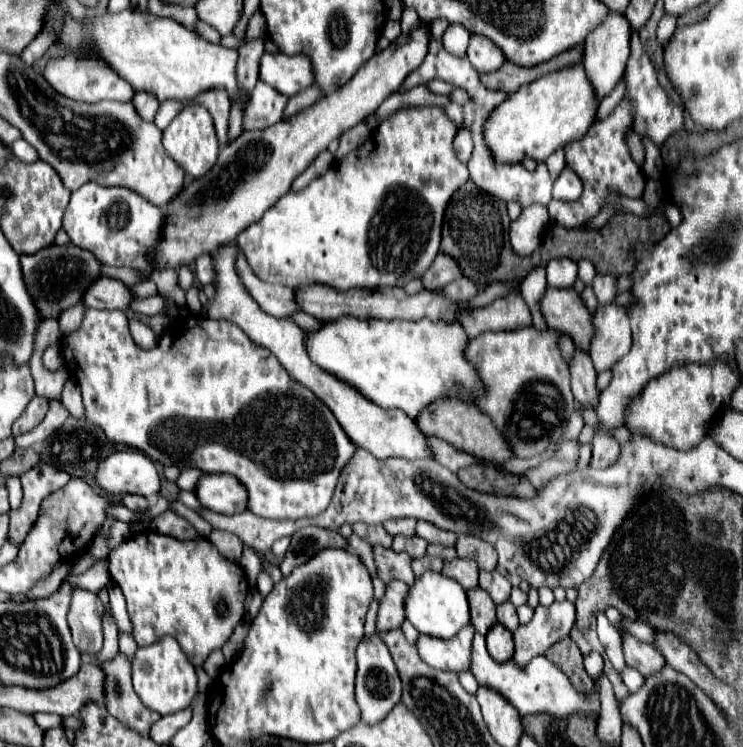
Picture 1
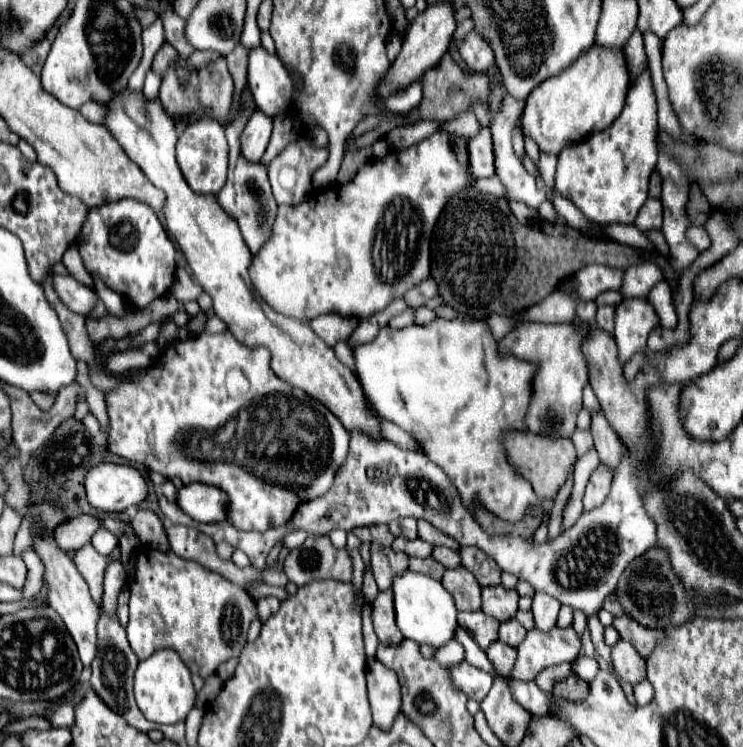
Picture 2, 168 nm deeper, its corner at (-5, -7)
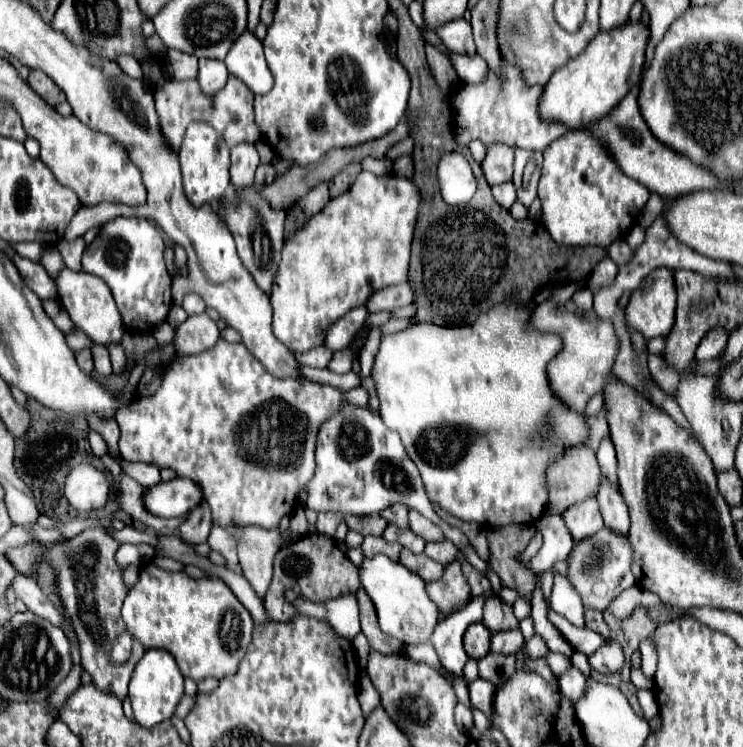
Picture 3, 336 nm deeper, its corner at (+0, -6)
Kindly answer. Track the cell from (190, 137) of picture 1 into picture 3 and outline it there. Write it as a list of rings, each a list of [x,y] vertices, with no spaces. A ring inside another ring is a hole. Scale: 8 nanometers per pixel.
[[[193,122],[187,128],[181,150],[179,150],[179,162],[181,162],[185,196],[189,198],[189,202],[193,206],[211,204],[225,194],[225,190],[231,182],[231,176],[229,176],[229,166],[231,166],[229,148],[227,148],[225,140],[221,138],[221,134],[217,130],[213,130],[209,124]]]

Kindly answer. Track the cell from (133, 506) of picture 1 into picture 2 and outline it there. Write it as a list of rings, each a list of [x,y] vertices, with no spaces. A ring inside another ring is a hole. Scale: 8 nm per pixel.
[[[144,509],[138,511],[132,519],[132,527],[134,527],[134,531],[138,533],[138,539],[144,545],[152,545],[154,549],[170,549],[164,525],[156,517],[156,513],[144,511]]]

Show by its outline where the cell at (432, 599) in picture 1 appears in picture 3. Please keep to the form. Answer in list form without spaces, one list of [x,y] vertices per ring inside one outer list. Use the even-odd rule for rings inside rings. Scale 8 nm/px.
[[[373,556],[361,562],[359,580],[375,606],[379,626],[385,634],[399,638],[407,646],[423,644],[429,640],[433,628],[437,626],[439,612],[425,592],[425,582],[415,572],[409,572],[403,564],[393,562],[387,556]]]

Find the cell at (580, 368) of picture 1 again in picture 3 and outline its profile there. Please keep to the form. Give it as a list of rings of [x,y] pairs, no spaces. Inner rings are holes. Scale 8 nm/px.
[[[607,478],[601,482],[601,492],[597,494],[597,502],[601,506],[603,526],[619,536],[629,536],[629,514],[619,490],[613,490]]]

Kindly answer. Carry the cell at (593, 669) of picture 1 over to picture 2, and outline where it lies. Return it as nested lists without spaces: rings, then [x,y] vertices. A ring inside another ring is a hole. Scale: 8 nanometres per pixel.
[[[578,657],[576,663],[574,663],[574,671],[578,673],[578,677],[582,677],[584,681],[592,681],[598,671],[600,671],[600,665],[594,657]]]

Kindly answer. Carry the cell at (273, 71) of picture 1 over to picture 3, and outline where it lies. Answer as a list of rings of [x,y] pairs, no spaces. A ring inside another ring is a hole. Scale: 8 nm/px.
[[[245,32],[245,36],[239,36],[223,62],[229,74],[239,78],[253,94],[267,94],[273,88],[273,76],[263,56],[263,44],[255,34]]]

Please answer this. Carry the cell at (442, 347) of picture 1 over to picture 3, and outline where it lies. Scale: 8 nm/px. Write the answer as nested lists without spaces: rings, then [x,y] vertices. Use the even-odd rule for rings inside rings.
[[[509,296],[501,304],[493,306],[491,310],[483,312],[471,326],[461,328],[437,328],[435,324],[415,324],[413,328],[389,334],[381,338],[381,348],[377,352],[377,360],[373,366],[373,378],[377,382],[377,396],[381,402],[381,418],[383,422],[401,436],[401,442],[405,446],[405,452],[415,462],[415,466],[421,472],[421,480],[425,484],[425,492],[431,502],[437,502],[441,508],[445,508],[449,514],[465,520],[465,522],[477,522],[487,528],[501,528],[507,524],[533,524],[537,522],[547,506],[549,498],[549,486],[547,486],[547,468],[565,452],[565,448],[575,448],[579,444],[585,444],[589,438],[589,424],[585,414],[573,412],[565,402],[561,402],[547,378],[547,364],[561,352],[563,340],[559,334],[551,332],[539,332],[531,326],[531,314],[535,304],[531,300],[523,302],[519,296]]]

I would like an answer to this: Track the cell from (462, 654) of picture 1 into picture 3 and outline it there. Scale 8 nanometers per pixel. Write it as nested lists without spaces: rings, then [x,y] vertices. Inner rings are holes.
[[[475,680],[469,686],[469,694],[471,694],[471,704],[481,710],[489,720],[491,720],[491,712],[493,712],[493,696],[495,696],[495,686],[489,684],[487,680]]]

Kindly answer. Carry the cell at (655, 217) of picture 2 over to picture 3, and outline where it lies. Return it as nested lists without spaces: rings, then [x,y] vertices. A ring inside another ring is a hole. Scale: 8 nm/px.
[[[633,226],[633,230],[629,230],[629,234],[627,234],[627,238],[625,238],[625,242],[629,244],[629,248],[631,250],[635,250],[639,244],[641,244],[641,240],[645,238],[645,230],[641,228],[641,226]]]

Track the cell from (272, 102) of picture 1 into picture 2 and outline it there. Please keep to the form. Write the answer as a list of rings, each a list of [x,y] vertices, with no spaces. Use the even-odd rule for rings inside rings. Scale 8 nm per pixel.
[[[256,111],[242,137],[240,137],[240,143],[242,143],[242,155],[248,159],[248,161],[254,161],[258,163],[262,153],[266,151],[266,145],[268,145],[268,139],[272,135],[272,127],[274,127],[274,121],[270,119],[270,115],[262,113],[262,111]]]

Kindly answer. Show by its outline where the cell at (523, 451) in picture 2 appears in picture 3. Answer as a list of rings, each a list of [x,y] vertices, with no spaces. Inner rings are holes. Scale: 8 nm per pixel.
[[[587,446],[567,450],[553,466],[549,468],[549,514],[563,514],[569,506],[583,502],[591,496],[597,496],[601,486],[601,470],[595,458],[595,452]]]

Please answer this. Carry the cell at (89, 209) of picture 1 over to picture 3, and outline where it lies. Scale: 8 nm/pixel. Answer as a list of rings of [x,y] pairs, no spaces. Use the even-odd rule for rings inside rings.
[[[115,218],[103,224],[99,236],[87,246],[81,268],[99,276],[111,288],[117,310],[129,330],[153,330],[165,322],[171,308],[171,276],[163,262],[161,232],[147,218]]]

